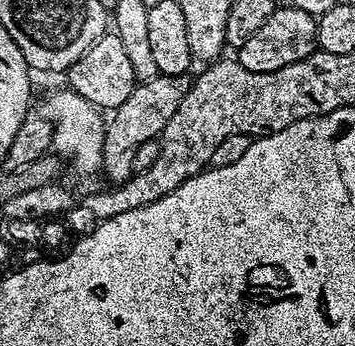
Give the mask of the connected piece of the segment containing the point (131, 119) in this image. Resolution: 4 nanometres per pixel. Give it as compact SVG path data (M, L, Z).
M158 74L155 80L138 82L131 96L127 96L127 100L123 100L123 104L112 111L105 123L101 157L100 173L105 174L106 183L120 184L133 177L135 152L139 152L139 144L149 138L160 139L163 128L167 128L167 120L171 120L179 104L183 104L183 96L187 96L190 81L189 74Z

